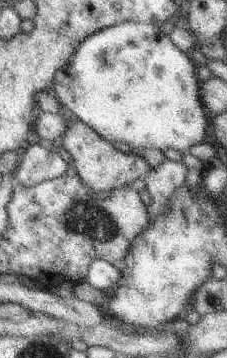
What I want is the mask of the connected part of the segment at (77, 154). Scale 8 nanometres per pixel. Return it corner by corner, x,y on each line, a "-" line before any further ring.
72,121
63,136
63,146
73,158
77,175
92,191
112,191
121,187
129,187
139,180
144,179
151,170
149,163
141,157
122,153
113,147
113,143
97,134
86,122

